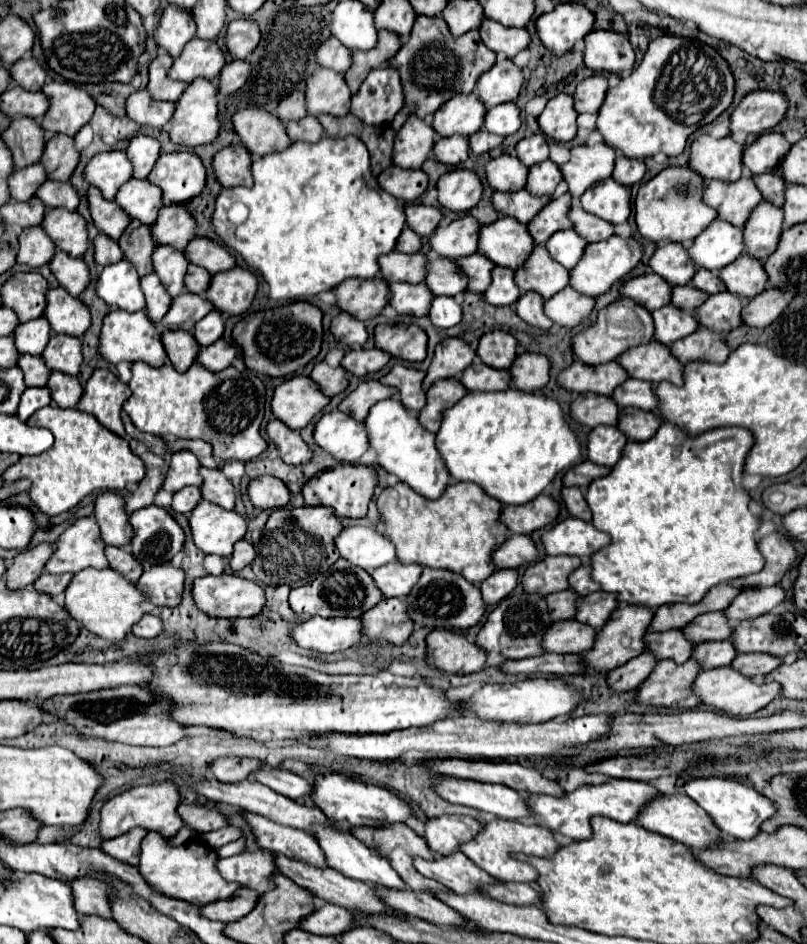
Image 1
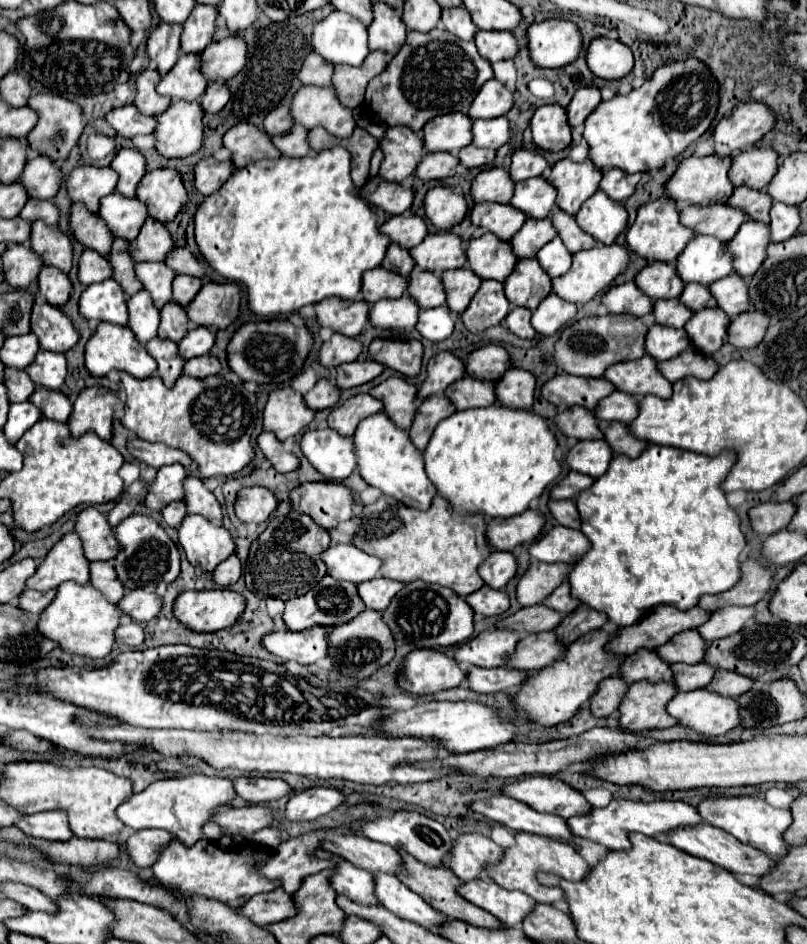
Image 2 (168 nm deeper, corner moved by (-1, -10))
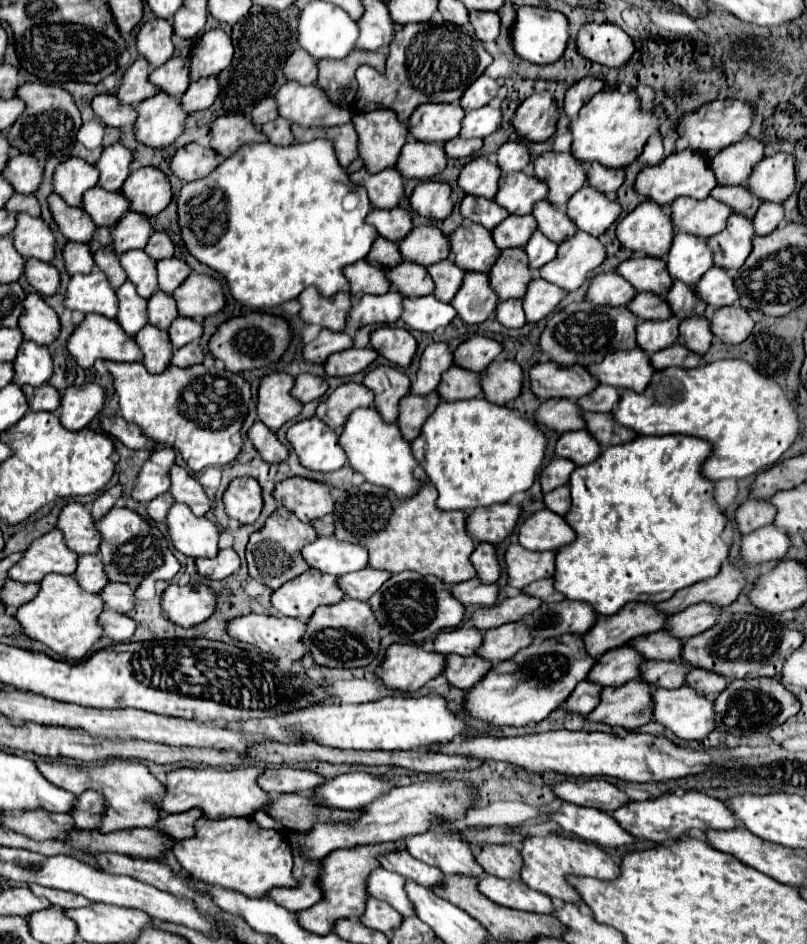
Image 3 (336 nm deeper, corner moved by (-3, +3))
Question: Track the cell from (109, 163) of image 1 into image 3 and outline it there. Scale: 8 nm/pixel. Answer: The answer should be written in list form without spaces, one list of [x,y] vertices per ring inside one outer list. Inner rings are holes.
[[[77,157],[59,163],[53,173],[53,191],[71,207],[81,207],[81,195],[95,185],[97,185],[95,167]]]

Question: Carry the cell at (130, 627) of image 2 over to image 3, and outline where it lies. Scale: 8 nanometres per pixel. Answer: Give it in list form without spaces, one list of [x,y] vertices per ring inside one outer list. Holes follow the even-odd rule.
[[[107,609],[99,615],[97,621],[103,627],[103,635],[109,637],[115,643],[129,641],[133,631],[135,631],[135,627],[137,627],[133,623],[133,619],[129,619],[127,615],[121,615],[121,613],[115,613],[115,611],[107,611]]]

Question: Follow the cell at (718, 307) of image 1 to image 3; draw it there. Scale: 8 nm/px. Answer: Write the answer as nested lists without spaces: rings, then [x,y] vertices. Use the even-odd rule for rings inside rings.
[[[697,317],[697,319],[685,319],[681,321],[679,327],[679,343],[683,347],[687,347],[689,351],[697,353],[697,355],[705,355],[709,351],[711,345],[711,335],[709,335],[709,321],[705,317]]]

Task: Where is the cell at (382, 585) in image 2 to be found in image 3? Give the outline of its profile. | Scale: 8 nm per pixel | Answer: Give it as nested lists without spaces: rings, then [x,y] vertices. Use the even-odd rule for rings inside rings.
[[[365,567],[361,571],[353,571],[353,573],[339,577],[337,585],[347,597],[367,601],[373,593],[377,593],[381,589],[381,585],[389,577],[391,577],[391,573],[387,573],[387,571],[377,571],[377,569]]]

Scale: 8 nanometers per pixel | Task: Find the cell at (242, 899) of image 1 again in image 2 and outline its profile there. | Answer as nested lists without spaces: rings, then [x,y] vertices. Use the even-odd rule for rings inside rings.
[[[275,888],[273,892],[259,894],[247,900],[247,904],[243,904],[237,912],[257,926],[267,926],[295,916],[297,910],[291,896],[287,896],[281,888]]]

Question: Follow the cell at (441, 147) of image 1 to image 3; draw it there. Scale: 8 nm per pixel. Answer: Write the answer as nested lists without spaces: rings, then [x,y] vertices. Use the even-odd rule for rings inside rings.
[[[409,139],[399,153],[395,169],[403,179],[427,181],[441,173],[447,165],[447,155],[441,143],[423,143]]]

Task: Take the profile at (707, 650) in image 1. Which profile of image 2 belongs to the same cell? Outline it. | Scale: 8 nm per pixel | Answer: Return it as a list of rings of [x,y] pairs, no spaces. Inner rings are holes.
[[[699,662],[699,664],[673,664],[671,668],[675,668],[675,684],[679,690],[687,692],[687,690],[697,690],[697,688],[705,688],[717,668],[713,664],[707,662]]]

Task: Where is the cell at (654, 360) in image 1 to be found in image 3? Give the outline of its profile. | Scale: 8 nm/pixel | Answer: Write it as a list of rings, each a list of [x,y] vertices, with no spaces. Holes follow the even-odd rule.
[[[635,347],[629,351],[615,351],[601,363],[589,365],[587,371],[603,385],[641,393],[645,391],[655,369],[651,367],[647,355],[639,347]]]

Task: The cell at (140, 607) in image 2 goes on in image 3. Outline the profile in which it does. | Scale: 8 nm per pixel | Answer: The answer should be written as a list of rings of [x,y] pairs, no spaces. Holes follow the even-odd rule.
[[[107,583],[99,595],[105,607],[117,613],[127,613],[135,605],[135,591],[125,583]]]

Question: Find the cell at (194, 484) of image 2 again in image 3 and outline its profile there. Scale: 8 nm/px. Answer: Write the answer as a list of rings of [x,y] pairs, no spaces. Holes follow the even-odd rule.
[[[173,465],[169,471],[169,479],[171,479],[169,493],[175,497],[177,503],[187,505],[197,517],[203,517],[209,511],[211,501],[207,499],[201,483],[193,475],[189,475],[183,467]]]

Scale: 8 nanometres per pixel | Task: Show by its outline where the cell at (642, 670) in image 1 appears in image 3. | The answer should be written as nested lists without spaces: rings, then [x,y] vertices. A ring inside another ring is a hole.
[[[581,681],[573,693],[569,695],[569,699],[565,699],[563,709],[569,713],[579,713],[579,715],[587,715],[589,711],[593,711],[599,703],[599,695],[601,695],[601,687],[597,687],[595,683],[589,681]]]

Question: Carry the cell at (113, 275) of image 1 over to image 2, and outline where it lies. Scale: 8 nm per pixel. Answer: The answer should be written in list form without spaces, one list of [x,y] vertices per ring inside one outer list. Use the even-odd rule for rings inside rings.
[[[107,278],[103,282],[97,282],[85,288],[79,300],[79,312],[87,320],[99,318],[103,322],[125,326],[129,322],[127,294],[119,284],[115,284],[113,278]]]

